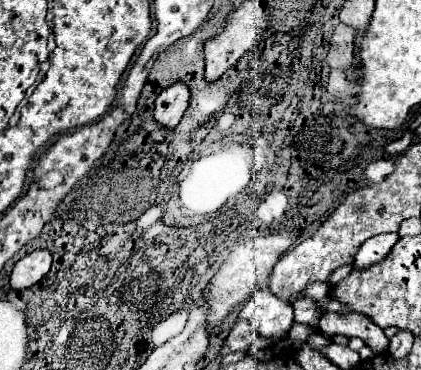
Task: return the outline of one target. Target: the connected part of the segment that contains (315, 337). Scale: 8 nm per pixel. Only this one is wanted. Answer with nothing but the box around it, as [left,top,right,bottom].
[307,332,333,350]

